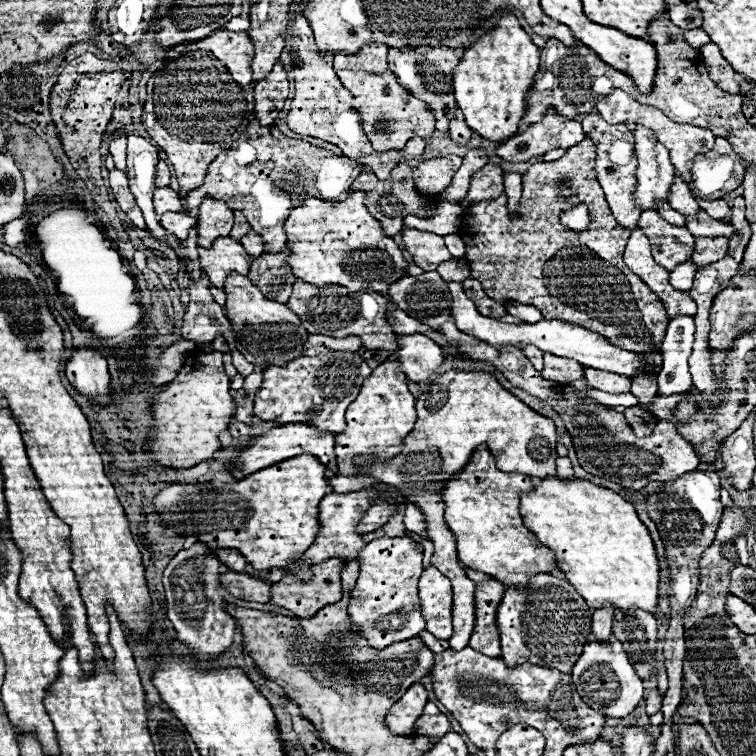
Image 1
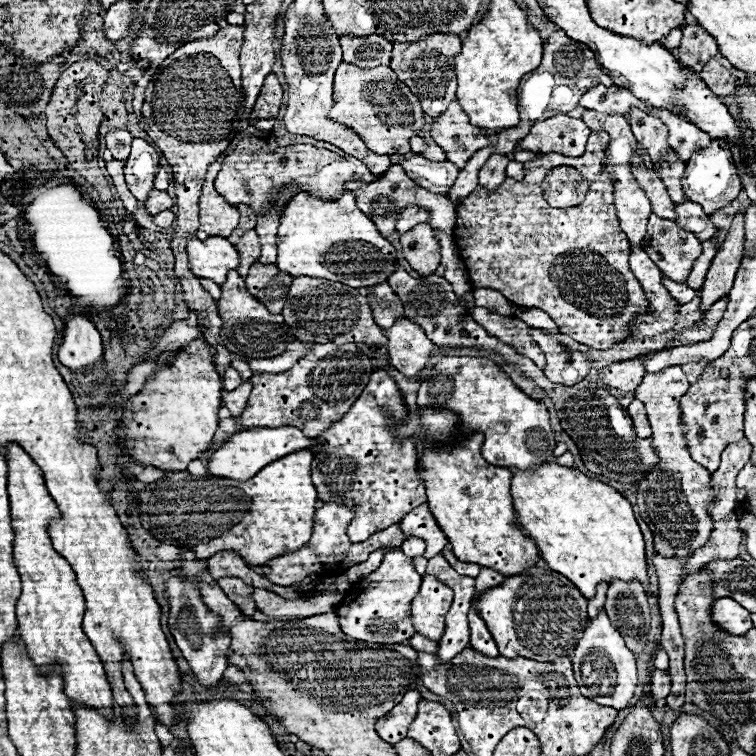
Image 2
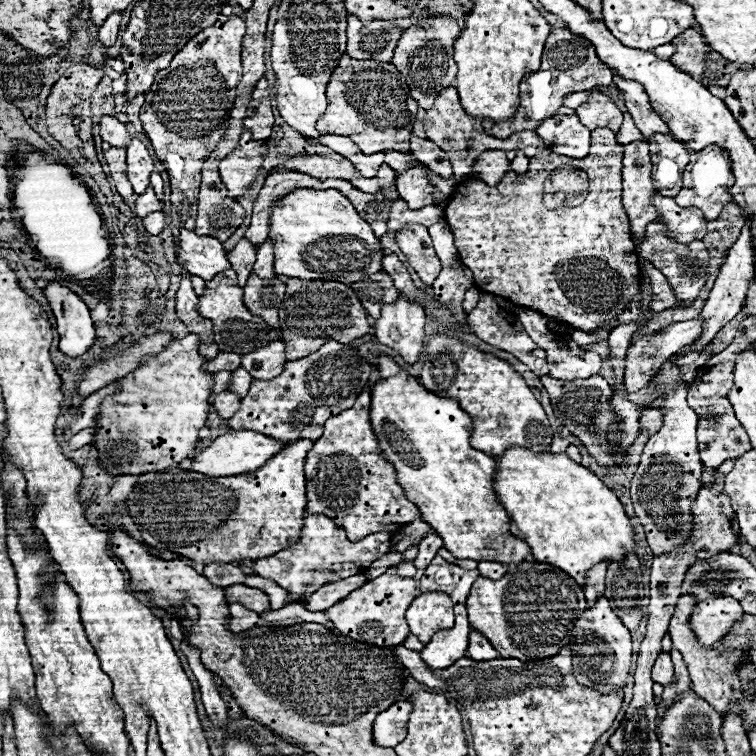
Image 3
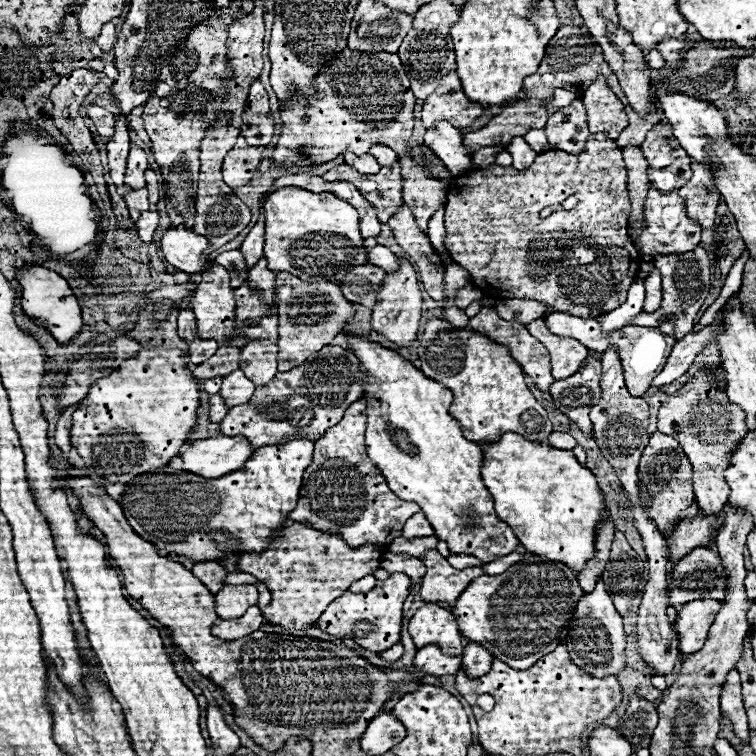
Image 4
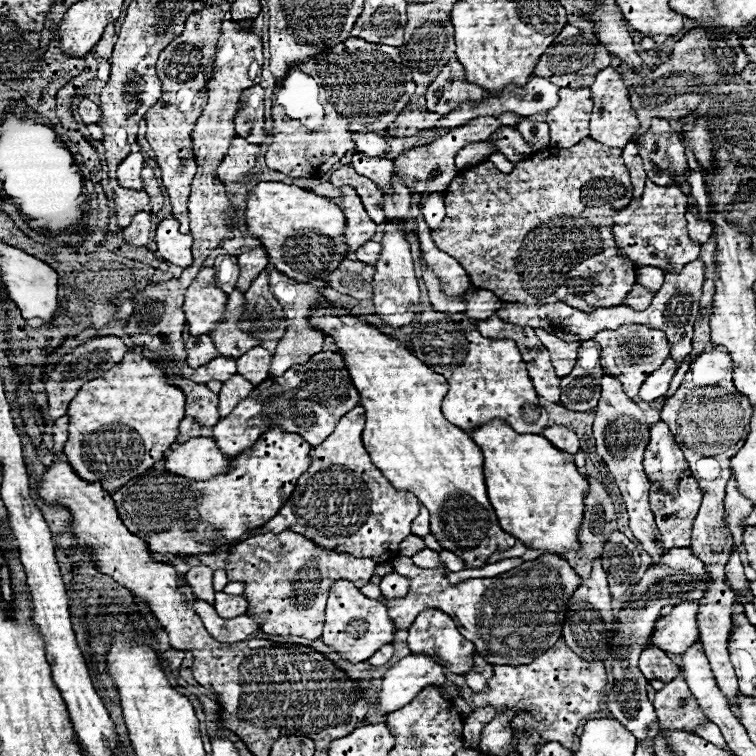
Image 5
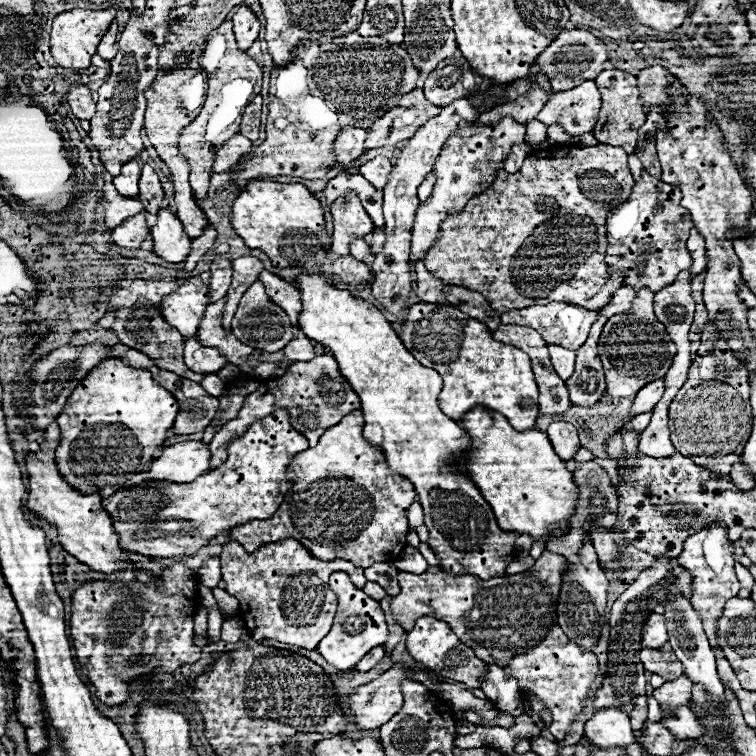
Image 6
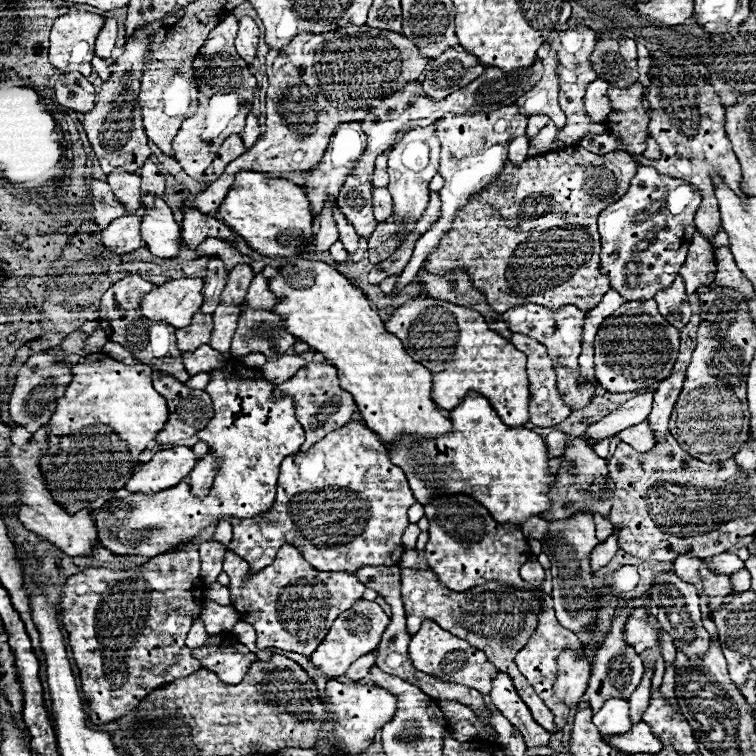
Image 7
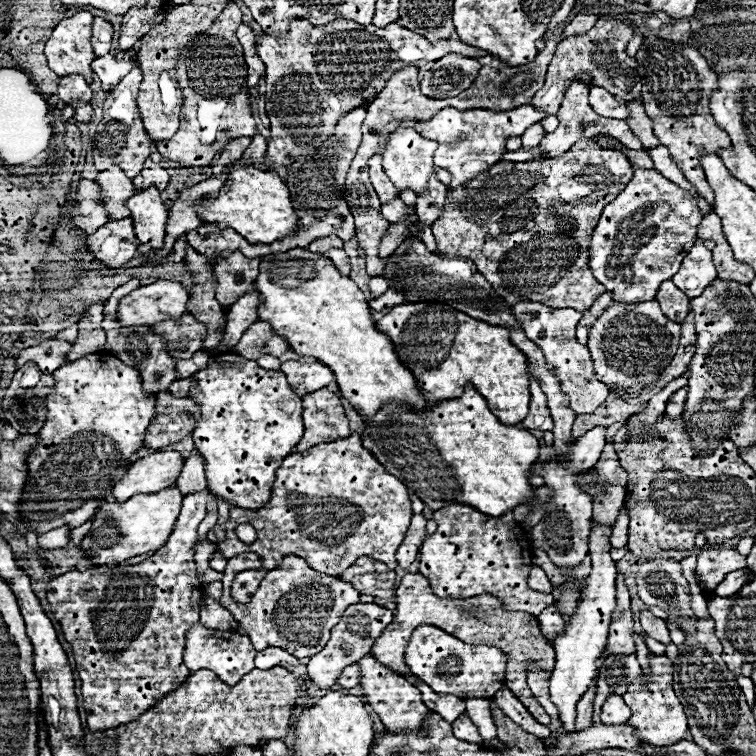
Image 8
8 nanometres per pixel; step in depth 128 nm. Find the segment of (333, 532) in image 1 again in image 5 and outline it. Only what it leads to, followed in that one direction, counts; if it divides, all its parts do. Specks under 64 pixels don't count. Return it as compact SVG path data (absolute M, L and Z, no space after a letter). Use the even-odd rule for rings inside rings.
M280 532L280 534L258 534L248 540L240 540L228 554L226 560L226 576L230 582L244 582L242 596L248 600L248 614L256 616L262 612L270 612L270 634L278 636L302 636L308 640L318 640L324 630L324 612L326 612L326 598L328 590L334 580L352 580L356 586L364 586L374 576L376 564L368 558L356 558L350 554L332 552L304 540L304 536L296 532Z

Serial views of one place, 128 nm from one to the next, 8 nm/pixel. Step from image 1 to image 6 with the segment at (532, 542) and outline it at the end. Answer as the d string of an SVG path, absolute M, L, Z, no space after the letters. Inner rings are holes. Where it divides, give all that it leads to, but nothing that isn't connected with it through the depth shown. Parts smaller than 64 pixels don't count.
M300 274L292 280L292 284L300 290L302 312L298 316L298 326L302 332L324 346L338 362L340 374L348 380L352 390L360 396L362 414L364 414L364 438L384 450L386 462L392 470L400 472L408 478L418 492L418 500L424 508L424 524L430 530L428 546L434 550L440 560L440 568L450 576L476 576L482 580L490 580L492 576L506 576L508 564L516 556L514 540L520 536L518 532L504 532L498 528L496 518L488 502L480 496L480 490L460 472L452 472L452 458L464 454L468 450L470 440L468 434L438 408L438 394L442 388L442 378L436 370L424 368L400 342L396 332L384 314L370 302L352 296L348 290L340 290L334 286L334 280L326 274Z

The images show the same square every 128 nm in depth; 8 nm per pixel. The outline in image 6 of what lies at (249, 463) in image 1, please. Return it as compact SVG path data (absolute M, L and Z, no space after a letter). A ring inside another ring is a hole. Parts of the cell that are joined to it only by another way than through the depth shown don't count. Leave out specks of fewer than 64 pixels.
M196 440L162 448L162 456L152 460L148 480L152 482L190 482L210 468L208 446Z

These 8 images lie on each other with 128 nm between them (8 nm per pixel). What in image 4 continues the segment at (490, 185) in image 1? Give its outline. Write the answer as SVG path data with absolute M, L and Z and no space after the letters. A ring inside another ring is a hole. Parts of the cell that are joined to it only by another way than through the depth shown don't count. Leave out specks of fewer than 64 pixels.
M502 146L482 148L480 152L476 152L476 154L472 156L472 162L474 162L474 166L476 166L476 168L488 168L488 166L492 166L492 164L494 164L494 160L496 160L498 152L502 152L502 150L504 150Z

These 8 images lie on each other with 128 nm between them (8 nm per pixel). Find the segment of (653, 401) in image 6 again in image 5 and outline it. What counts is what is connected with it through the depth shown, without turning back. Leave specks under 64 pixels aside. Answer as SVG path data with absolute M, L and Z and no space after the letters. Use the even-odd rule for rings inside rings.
M668 358L656 372L652 372L652 376L648 376L648 380L642 384L638 396L644 400L644 402L652 402L660 396L666 394L668 386L670 386L670 380L674 376L676 368L674 368L674 360Z

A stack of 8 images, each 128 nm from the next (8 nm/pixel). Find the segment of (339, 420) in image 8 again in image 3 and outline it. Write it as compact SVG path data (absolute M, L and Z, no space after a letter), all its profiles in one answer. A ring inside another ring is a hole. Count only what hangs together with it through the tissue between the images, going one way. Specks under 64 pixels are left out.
M326 342L304 360L286 362L284 372L274 380L254 380L228 426L234 430L254 430L282 442L298 438L318 440L326 420L352 408L356 396L368 386L370 372L372 364L358 350L340 342Z

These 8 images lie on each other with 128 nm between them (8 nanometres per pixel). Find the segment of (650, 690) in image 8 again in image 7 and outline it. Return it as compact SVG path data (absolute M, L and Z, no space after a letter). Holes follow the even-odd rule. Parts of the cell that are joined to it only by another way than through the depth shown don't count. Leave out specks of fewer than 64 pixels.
M660 690L652 692L650 704L646 712L642 714L642 722L650 726L650 732L660 738L664 746L674 746L680 754L694 754L696 752L696 740L692 734L690 724L684 720L684 716L672 706Z

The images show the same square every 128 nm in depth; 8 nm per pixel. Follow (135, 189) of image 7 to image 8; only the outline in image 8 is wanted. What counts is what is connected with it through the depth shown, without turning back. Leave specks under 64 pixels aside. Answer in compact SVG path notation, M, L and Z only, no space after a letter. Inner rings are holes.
M110 166L108 170L100 172L96 182L102 188L100 196L102 196L102 204L110 220L128 218L130 212L128 208L124 208L124 200L134 192L134 184L128 176L124 176L120 166Z

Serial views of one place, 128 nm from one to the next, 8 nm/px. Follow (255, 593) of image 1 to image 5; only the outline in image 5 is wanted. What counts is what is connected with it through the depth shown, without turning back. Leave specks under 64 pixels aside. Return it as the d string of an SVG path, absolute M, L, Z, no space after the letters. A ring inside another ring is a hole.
M196 600L194 602L194 612L198 612L198 616L202 618L206 630L220 642L226 642L226 644L232 644L232 642L242 642L246 640L250 634L254 634L258 628L256 628L256 622L248 616L248 614L242 614L238 618L220 618L214 608L202 600Z

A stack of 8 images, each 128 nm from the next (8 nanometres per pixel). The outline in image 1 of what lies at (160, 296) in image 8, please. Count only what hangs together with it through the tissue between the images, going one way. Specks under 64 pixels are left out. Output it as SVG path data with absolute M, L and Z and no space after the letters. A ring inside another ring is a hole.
M230 272L226 276L224 292L226 292L224 310L226 318L234 328L232 332L238 336L238 344L250 344L250 346L236 346L236 350L240 350L248 362L252 362L258 368L268 368L268 366L288 364L302 356L304 336L308 334L304 332L304 328L300 328L298 316L286 304L264 298L262 292L246 276L238 272Z

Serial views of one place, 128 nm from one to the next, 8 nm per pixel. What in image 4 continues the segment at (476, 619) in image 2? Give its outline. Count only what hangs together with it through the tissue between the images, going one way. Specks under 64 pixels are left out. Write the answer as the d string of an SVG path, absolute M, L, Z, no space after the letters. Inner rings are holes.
M470 642L464 648L462 668L464 668L464 672L470 680L478 678L478 676L484 676L490 670L490 664L492 664L492 656L484 648L480 648L480 644Z

